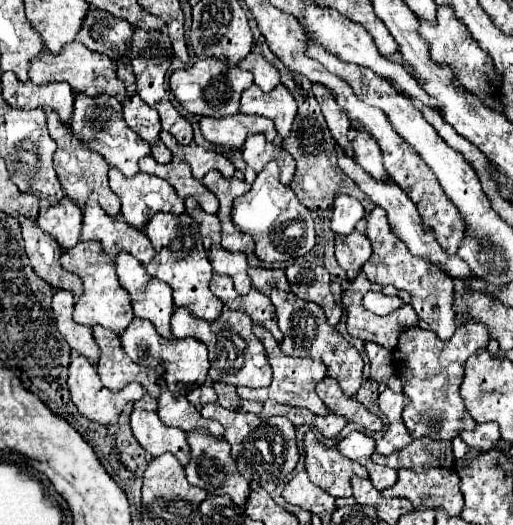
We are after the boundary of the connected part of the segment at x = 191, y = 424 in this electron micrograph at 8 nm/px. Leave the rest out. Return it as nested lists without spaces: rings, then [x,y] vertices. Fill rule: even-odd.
[[[162,389],[162,395],[158,399],[158,415],[162,423],[168,427],[178,427],[182,431],[208,431],[212,437],[222,437],[224,431],[218,421],[204,419],[194,405],[188,403],[184,395],[176,397],[168,389]]]

